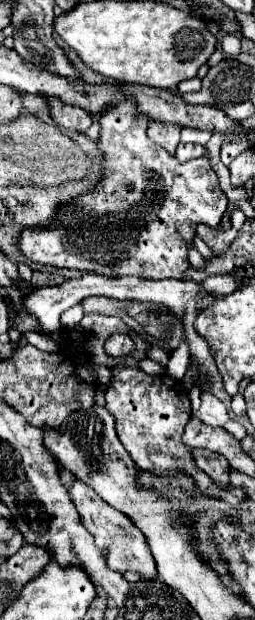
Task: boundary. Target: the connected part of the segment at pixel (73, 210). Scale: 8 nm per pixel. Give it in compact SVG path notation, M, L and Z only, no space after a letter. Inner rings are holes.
M123 101L119 107L107 111L101 119L99 149L105 155L105 179L89 193L83 193L77 201L59 207L57 221L49 229L23 229L19 247L39 265L69 267L87 273L101 273L109 277L137 275L145 279L181 279L187 263L187 243L193 239L197 223L217 227L225 209L227 197L219 189L219 179L209 165L207 157L197 157L193 163L179 163L175 155L147 139L147 119L135 115L133 101Z

